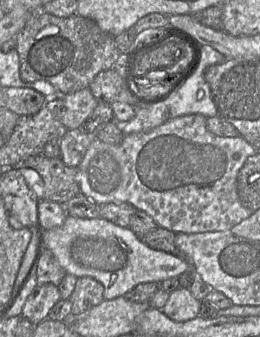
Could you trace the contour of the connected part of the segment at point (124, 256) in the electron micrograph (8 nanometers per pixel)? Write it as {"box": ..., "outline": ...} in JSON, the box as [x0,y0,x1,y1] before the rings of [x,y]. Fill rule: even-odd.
{"box":[44,216,188,300],"outline":[[[67,216],[61,226],[44,231],[45,249],[54,255],[67,274],[99,281],[104,287],[104,300],[124,296],[141,283],[177,278],[188,269],[182,259],[144,244],[129,227],[120,227],[103,218]]]}

